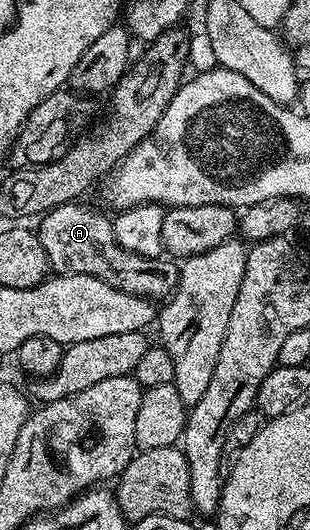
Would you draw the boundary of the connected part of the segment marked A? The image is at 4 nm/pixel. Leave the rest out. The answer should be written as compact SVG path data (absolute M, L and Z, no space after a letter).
M71 203L50 209L41 215L40 223L36 225L51 270L58 275L92 275L128 295L149 297L155 303L169 298L178 286L179 262L165 256L149 257L124 251L124 247L116 243L113 220L109 216L106 218L100 210L82 204Z

